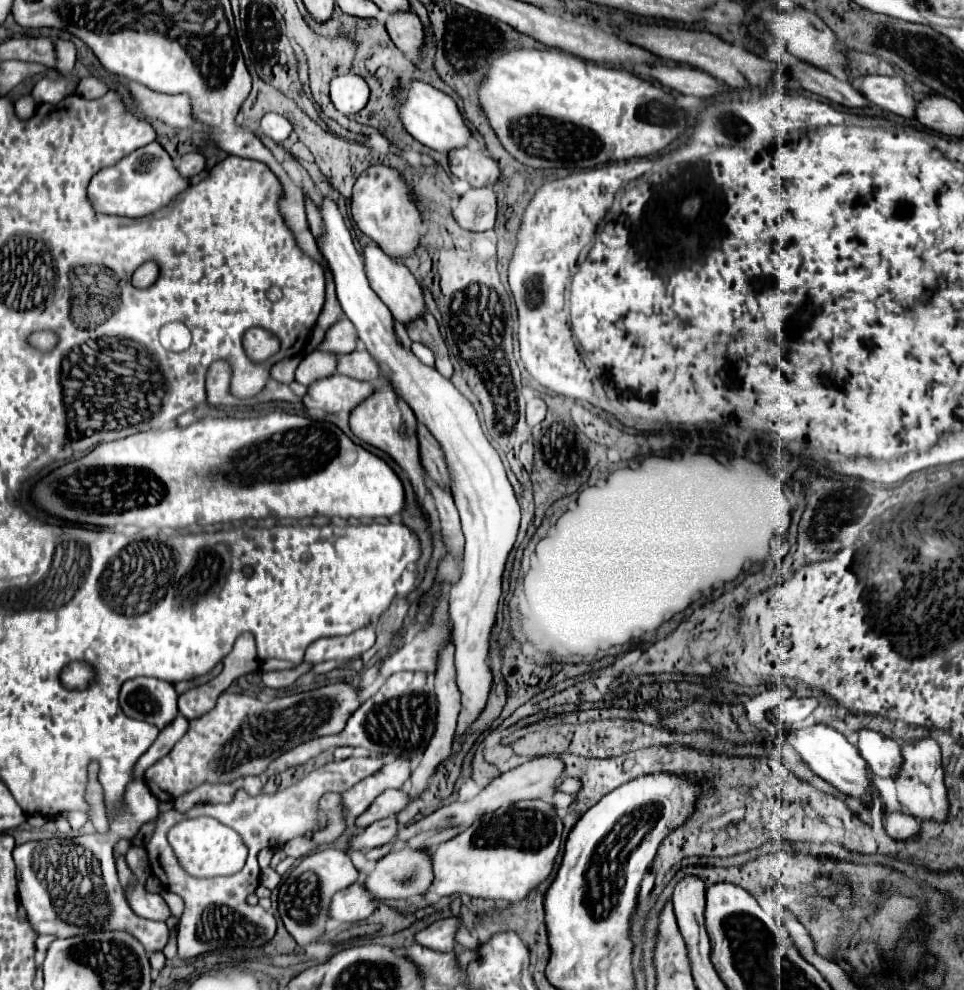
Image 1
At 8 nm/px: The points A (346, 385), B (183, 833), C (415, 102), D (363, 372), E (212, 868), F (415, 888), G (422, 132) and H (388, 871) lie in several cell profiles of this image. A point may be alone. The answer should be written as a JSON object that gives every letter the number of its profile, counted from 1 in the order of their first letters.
{"A":1,"B":2,"C":3,"D":4,"E":2,"F":5,"G":3,"H":5}

